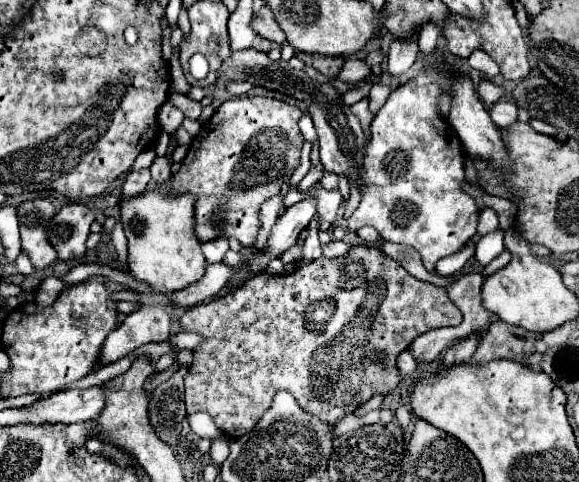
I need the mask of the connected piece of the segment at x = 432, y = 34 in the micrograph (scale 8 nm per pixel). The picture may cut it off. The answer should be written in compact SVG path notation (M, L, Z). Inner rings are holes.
M425 24L425 30L421 30L419 34L419 52L423 52L427 58L433 56L435 48L437 48L437 42L439 42L439 28L437 26L431 26L431 24Z

